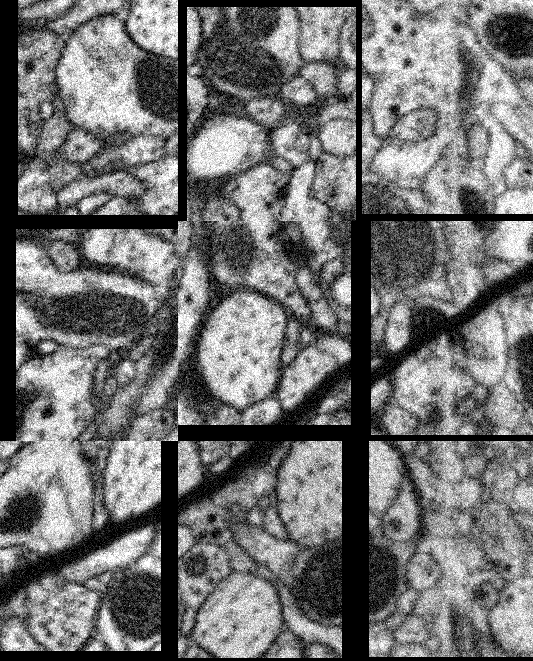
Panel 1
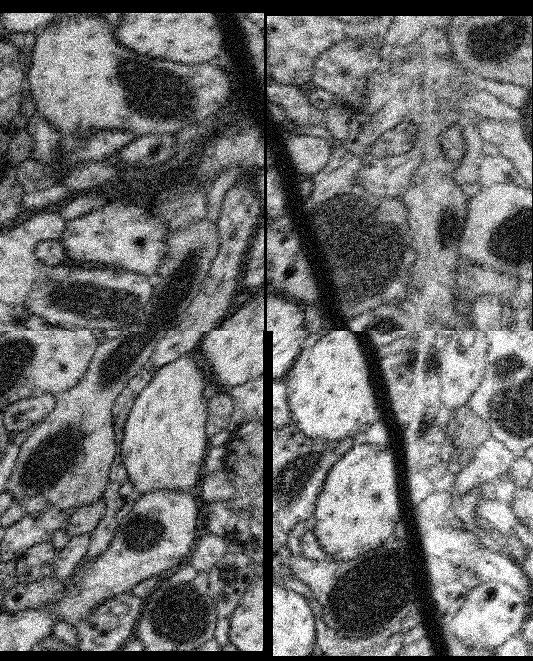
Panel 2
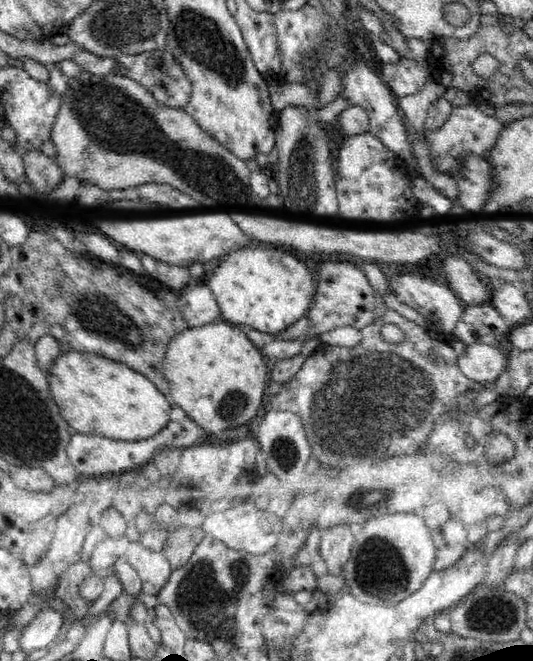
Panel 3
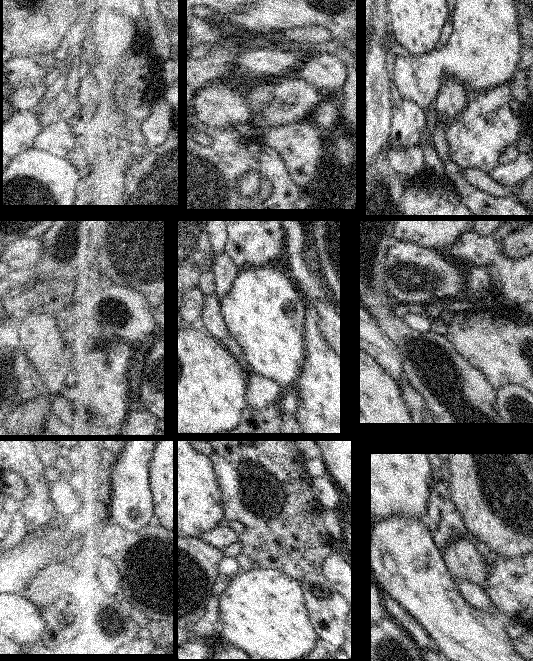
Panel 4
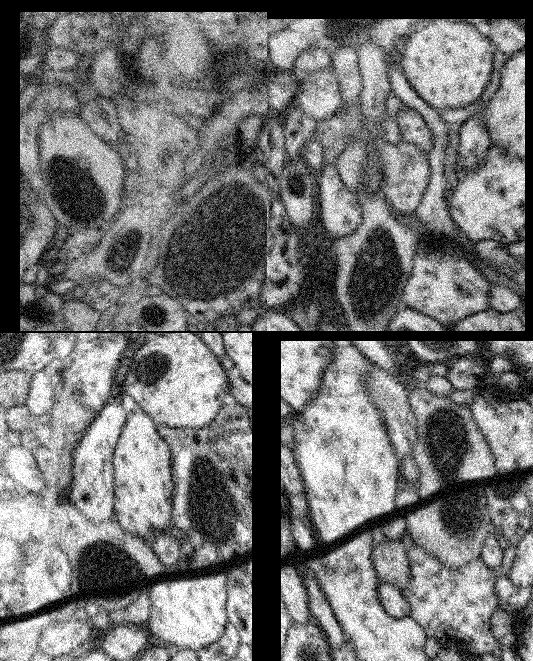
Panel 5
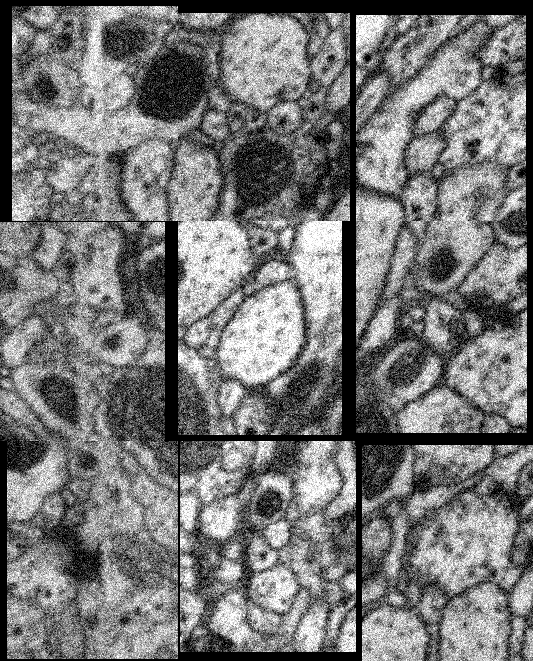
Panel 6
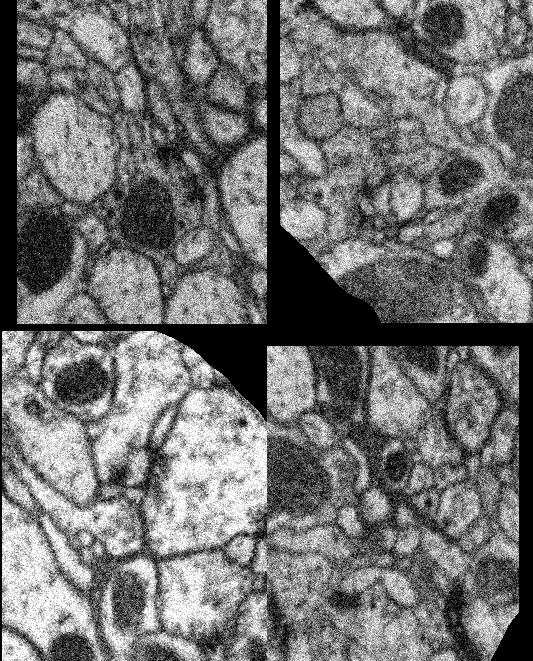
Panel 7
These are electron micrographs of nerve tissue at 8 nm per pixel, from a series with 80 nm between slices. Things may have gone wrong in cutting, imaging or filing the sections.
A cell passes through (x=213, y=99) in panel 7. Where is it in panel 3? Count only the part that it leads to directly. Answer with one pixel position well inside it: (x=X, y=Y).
(x=42, y=173)

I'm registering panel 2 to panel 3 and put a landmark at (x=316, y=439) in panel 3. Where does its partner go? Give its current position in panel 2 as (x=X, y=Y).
(x=377, y=301)

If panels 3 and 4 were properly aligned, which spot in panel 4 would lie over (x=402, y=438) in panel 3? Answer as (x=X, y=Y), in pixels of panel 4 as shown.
(x=137, y=181)

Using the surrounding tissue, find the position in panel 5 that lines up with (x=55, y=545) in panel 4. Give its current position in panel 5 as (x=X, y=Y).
(x=10, y=519)

